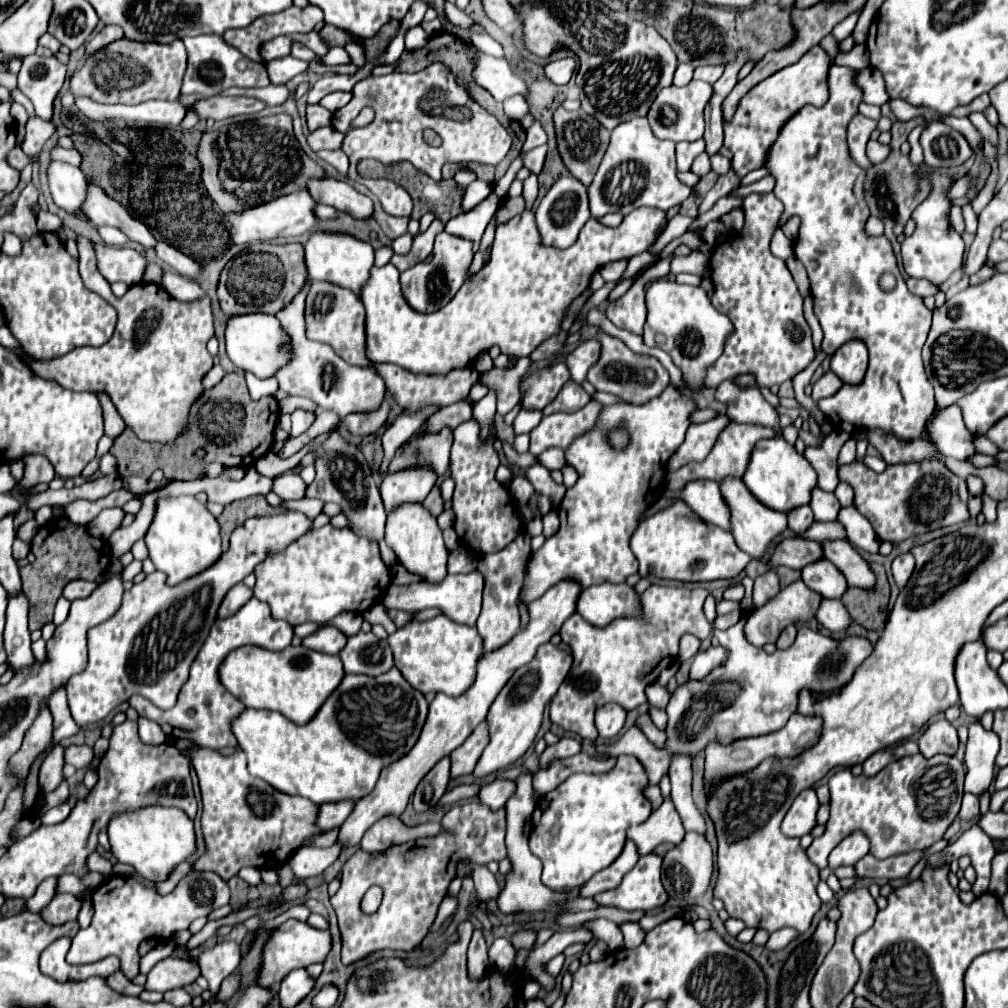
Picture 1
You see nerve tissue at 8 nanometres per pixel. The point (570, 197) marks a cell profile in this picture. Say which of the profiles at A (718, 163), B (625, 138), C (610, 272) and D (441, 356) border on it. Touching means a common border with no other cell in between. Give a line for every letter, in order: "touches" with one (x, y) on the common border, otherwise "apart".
A: apart
B: touches (588, 202)
C: apart
D: touches (555, 246)

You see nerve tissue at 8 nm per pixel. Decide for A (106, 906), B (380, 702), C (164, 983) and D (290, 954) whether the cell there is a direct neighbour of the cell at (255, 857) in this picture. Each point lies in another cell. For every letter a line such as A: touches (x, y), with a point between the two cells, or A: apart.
A: touches (220, 876)
B: touches (272, 785)
C: apart
D: apart

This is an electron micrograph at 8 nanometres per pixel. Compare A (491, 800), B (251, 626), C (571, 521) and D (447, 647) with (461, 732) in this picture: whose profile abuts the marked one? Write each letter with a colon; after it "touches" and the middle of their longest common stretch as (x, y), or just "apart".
A: apart
B: apart
C: touches (554, 585)
D: touches (468, 687)

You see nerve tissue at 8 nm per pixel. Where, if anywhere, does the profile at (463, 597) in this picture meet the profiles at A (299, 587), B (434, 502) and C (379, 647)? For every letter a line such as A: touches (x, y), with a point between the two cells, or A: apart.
A: touches (386, 592)
B: apart
C: apart

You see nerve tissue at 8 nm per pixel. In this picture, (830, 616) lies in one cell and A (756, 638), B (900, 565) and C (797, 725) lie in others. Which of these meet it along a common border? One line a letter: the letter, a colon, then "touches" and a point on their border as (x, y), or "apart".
A: touches (818, 607)
B: apart
C: apart

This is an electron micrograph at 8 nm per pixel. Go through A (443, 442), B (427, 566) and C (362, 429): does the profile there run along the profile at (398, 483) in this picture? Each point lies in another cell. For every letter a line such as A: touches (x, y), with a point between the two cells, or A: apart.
A: touches (414, 466)
B: touches (404, 502)
C: apart

